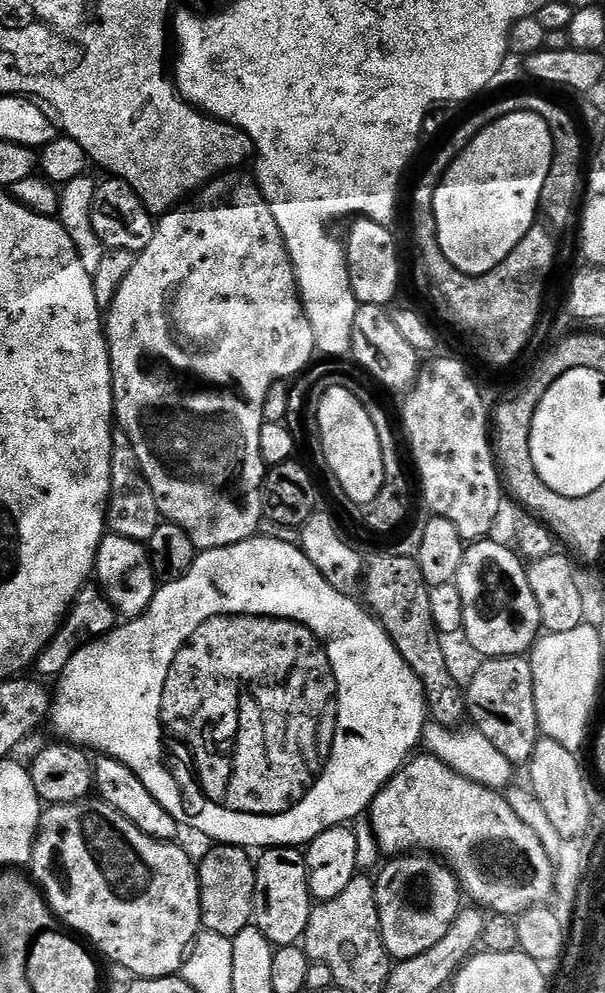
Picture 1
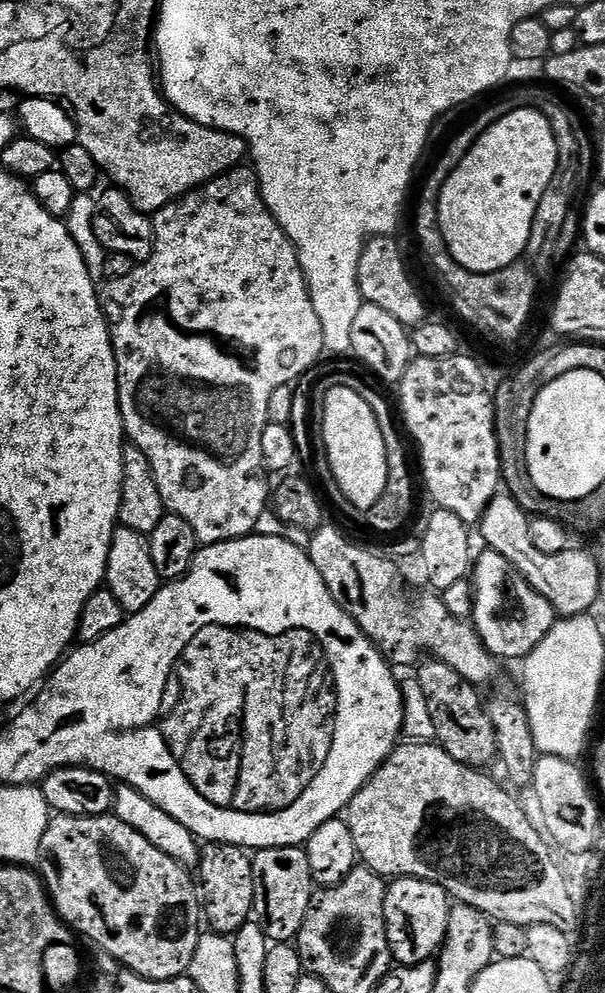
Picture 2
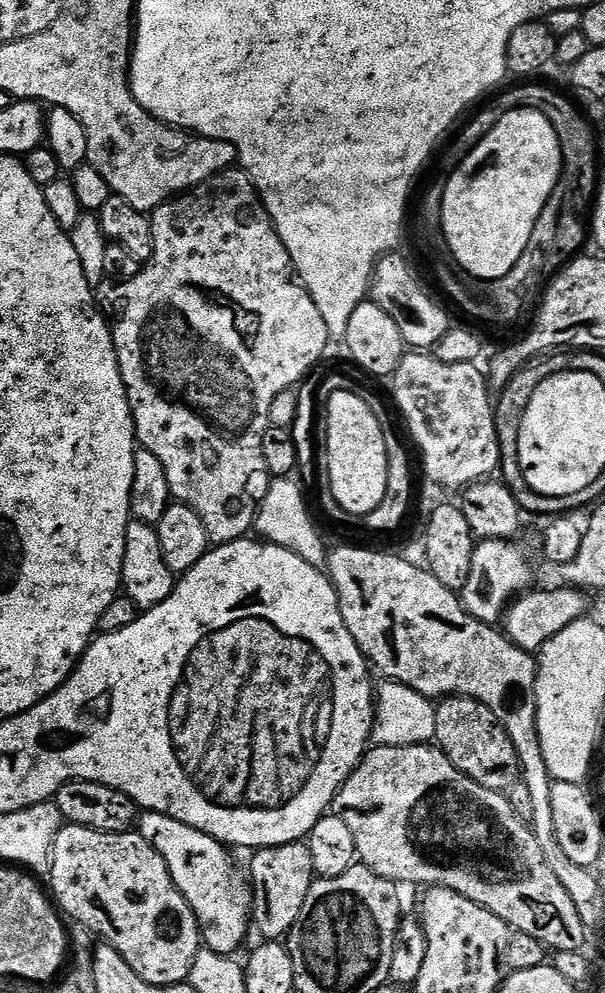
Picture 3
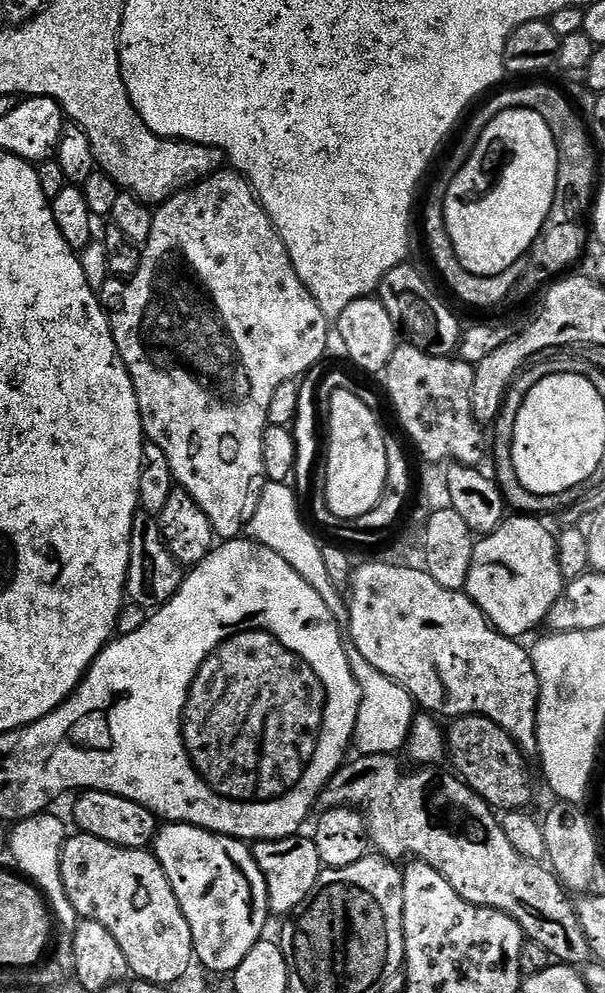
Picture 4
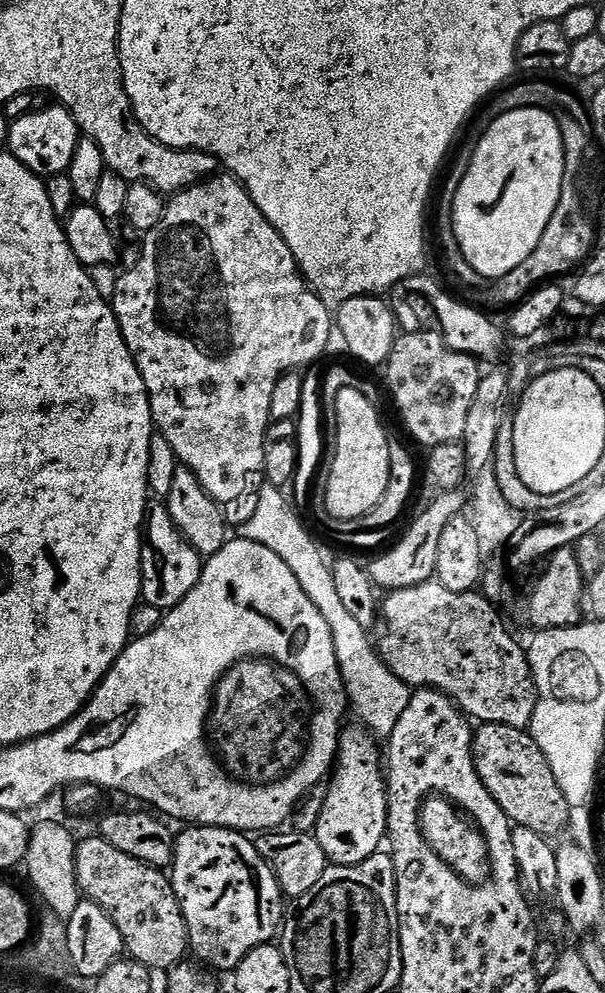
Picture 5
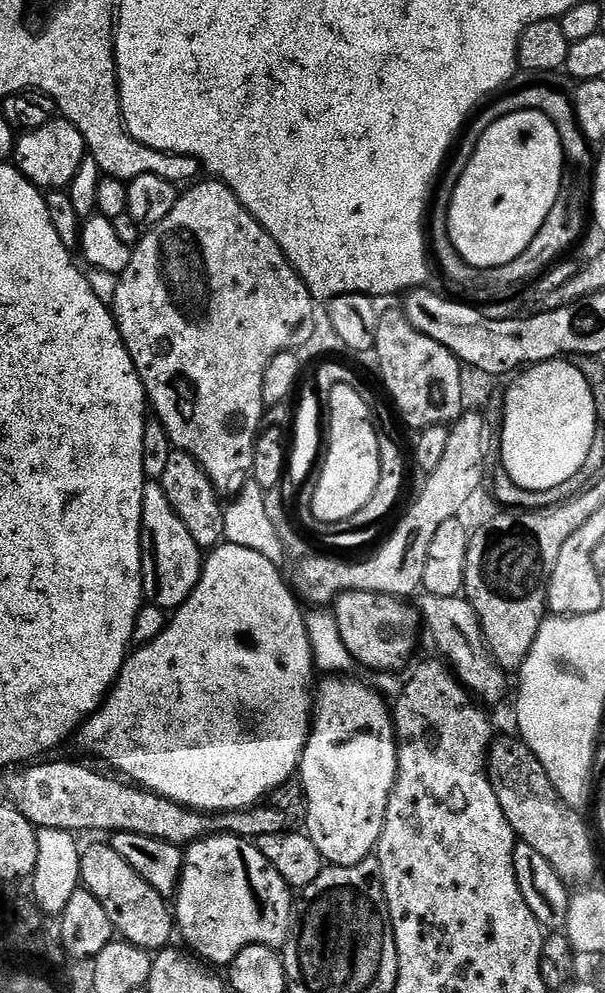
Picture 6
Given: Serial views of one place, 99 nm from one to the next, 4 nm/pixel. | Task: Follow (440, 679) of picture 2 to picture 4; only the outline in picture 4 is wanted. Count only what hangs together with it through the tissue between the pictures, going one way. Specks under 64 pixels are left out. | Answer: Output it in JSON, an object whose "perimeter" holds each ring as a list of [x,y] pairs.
{"perimeter":[[[457,716],[451,721],[452,729],[446,732],[446,752],[452,756],[451,767],[462,777],[464,783],[469,784],[486,803],[491,804],[493,809],[508,808],[504,810],[524,810],[532,800],[532,776],[528,773],[529,761],[526,759],[519,746],[512,741],[510,734],[502,730],[490,718],[485,716]]]}

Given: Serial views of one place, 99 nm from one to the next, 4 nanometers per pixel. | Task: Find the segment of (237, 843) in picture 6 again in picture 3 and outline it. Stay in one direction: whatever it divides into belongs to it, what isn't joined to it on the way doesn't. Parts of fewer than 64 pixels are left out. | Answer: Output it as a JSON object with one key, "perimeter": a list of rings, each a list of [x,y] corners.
{"perimeter":[[[145,811],[138,820],[138,831],[166,862],[174,886],[186,898],[194,910],[200,927],[200,939],[203,947],[220,955],[231,957],[240,948],[240,943],[250,932],[253,919],[252,886],[242,873],[236,869],[227,847],[207,836],[197,828],[170,818],[166,812]]]}

